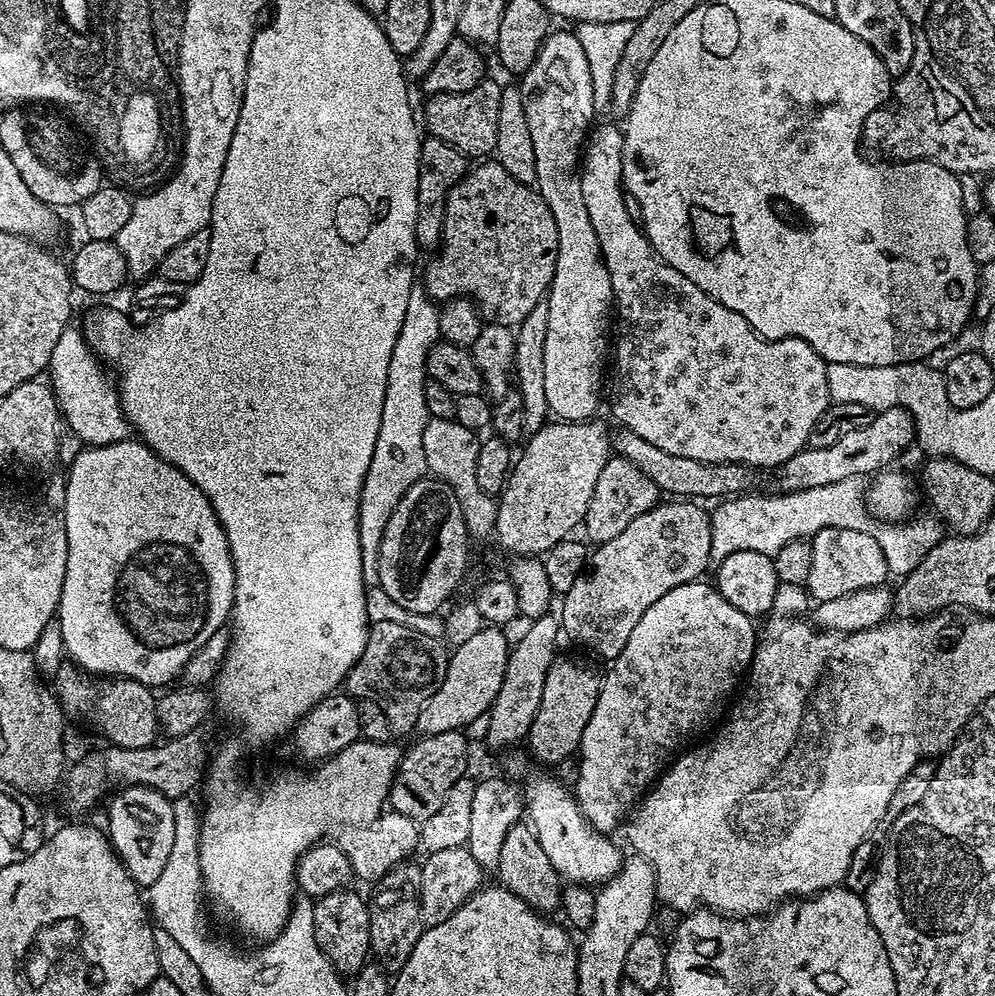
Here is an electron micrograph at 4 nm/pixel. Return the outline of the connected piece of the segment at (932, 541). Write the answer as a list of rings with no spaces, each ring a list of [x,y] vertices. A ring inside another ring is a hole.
[[[857,478],[846,482],[834,482],[831,486],[814,486],[814,490],[783,492],[776,496],[756,496],[745,494],[724,498],[711,509],[711,563],[719,566],[730,554],[738,550],[755,550],[757,554],[773,557],[790,542],[801,538],[817,536],[823,528],[845,528],[869,532],[882,546],[886,554],[888,571],[893,577],[908,576],[942,542],[946,535],[946,525],[939,515],[909,518],[903,522],[881,522],[873,518],[866,507],[866,484]]]

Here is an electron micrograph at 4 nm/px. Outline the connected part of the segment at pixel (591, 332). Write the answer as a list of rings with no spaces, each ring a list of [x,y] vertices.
[[[549,31],[547,38],[542,42],[534,62],[519,77],[518,87],[522,94],[522,106],[526,106],[526,123],[530,125],[530,138],[534,141],[534,170],[536,171],[536,183],[534,185],[550,214],[554,214],[554,226],[558,226],[558,262],[554,270],[552,286],[548,289],[546,303],[550,310],[550,318],[546,325],[546,355],[545,355],[545,373],[546,373],[546,402],[548,403],[549,413],[557,421],[567,422],[570,420],[590,420],[597,415],[596,407],[600,404],[600,391],[605,391],[606,380],[604,384],[604,363],[610,360],[610,336],[608,340],[608,331],[614,328],[614,301],[612,298],[612,287],[610,286],[610,274],[606,270],[606,262],[602,258],[602,250],[598,246],[598,234],[594,234],[594,226],[590,222],[590,214],[586,210],[586,205],[582,199],[582,182],[578,171],[582,159],[582,145],[593,127],[597,110],[594,108],[594,91],[591,85],[589,63],[586,62],[585,51],[576,37],[575,31],[556,32]]]

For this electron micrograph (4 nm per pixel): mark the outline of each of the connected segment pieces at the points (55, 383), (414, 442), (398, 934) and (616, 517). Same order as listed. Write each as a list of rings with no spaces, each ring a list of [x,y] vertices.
[[[69,326],[62,330],[62,338],[58,338],[58,343],[54,345],[54,354],[50,354],[46,376],[67,431],[69,428],[81,440],[79,443],[89,448],[110,446],[130,436],[130,425],[120,411],[117,385],[113,377],[111,380],[104,371],[105,365],[90,351],[79,327]]]
[[[413,283],[406,305],[406,318],[402,322],[402,330],[398,330],[398,342],[394,342],[394,354],[390,354],[386,402],[382,406],[382,426],[378,430],[374,458],[370,458],[370,470],[366,470],[366,482],[362,486],[362,498],[360,499],[362,570],[364,571],[364,583],[368,586],[377,583],[376,559],[380,553],[380,543],[382,534],[386,530],[386,522],[390,522],[390,514],[394,514],[394,510],[406,494],[406,490],[410,490],[410,486],[414,486],[414,482],[418,482],[428,472],[426,454],[422,450],[422,430],[426,430],[430,419],[426,410],[426,390],[424,389],[424,384],[429,380],[426,358],[440,339],[440,314],[437,301],[429,296],[423,283]]]
[[[412,862],[397,866],[378,881],[378,887],[368,900],[370,914],[370,952],[389,974],[395,974],[406,966],[418,938],[424,933],[420,909],[420,868]]]
[[[613,455],[606,466],[602,466],[594,494],[590,494],[588,509],[582,521],[582,532],[585,532],[583,535],[596,546],[610,542],[610,538],[618,538],[618,534],[622,534],[622,530],[626,530],[626,526],[630,526],[630,522],[638,518],[638,514],[646,514],[646,510],[655,508],[661,500],[660,488],[646,474],[642,474],[638,466],[634,466],[629,460],[623,460],[621,456]]]

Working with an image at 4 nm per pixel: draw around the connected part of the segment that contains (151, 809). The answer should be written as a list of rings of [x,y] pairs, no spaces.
[[[139,786],[121,787],[113,796],[116,797],[108,804],[106,835],[132,881],[141,889],[147,890],[154,882],[158,882],[166,861],[170,858],[170,849],[174,847],[172,801],[152,788]]]

